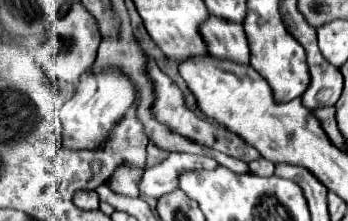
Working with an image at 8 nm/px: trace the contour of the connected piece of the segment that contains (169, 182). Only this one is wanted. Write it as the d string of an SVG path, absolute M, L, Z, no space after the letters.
M171 152L167 160L145 170L139 190L143 196L159 198L161 194L169 194L177 188L177 174L181 170L201 170L201 168L213 170L215 166L217 166L217 162L209 156Z

